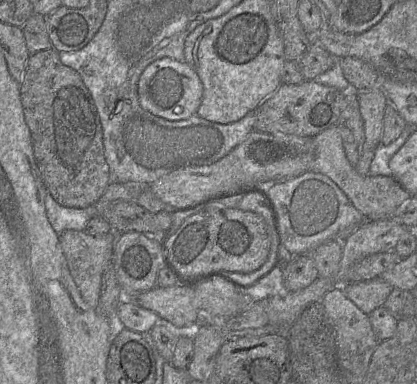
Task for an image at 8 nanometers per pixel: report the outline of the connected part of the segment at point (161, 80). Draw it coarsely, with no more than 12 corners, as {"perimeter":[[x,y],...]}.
{"perimeter":[[164,57],[141,74],[138,96],[153,115],[197,113],[203,84],[186,62]]}

